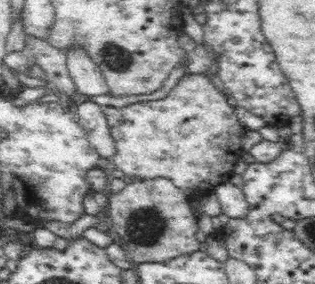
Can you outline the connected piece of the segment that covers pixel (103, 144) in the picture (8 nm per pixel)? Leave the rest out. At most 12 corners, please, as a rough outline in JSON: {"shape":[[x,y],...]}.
{"shape":[[94,101],[74,113],[94,150],[110,160],[116,144],[102,109]]}

